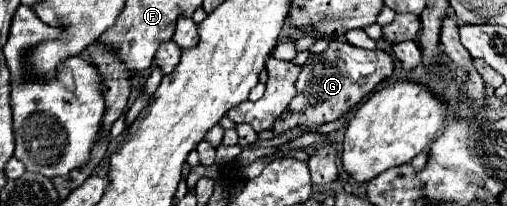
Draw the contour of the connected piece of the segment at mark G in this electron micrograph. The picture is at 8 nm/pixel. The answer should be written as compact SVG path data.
M330 41L328 49L320 55L310 55L304 63L298 81L296 97L288 105L288 111L274 123L274 135L282 135L294 127L304 127L314 131L316 127L340 119L344 113L354 109L380 81L388 79L394 73L394 61L384 51L366 53L358 47L352 47L346 41Z

